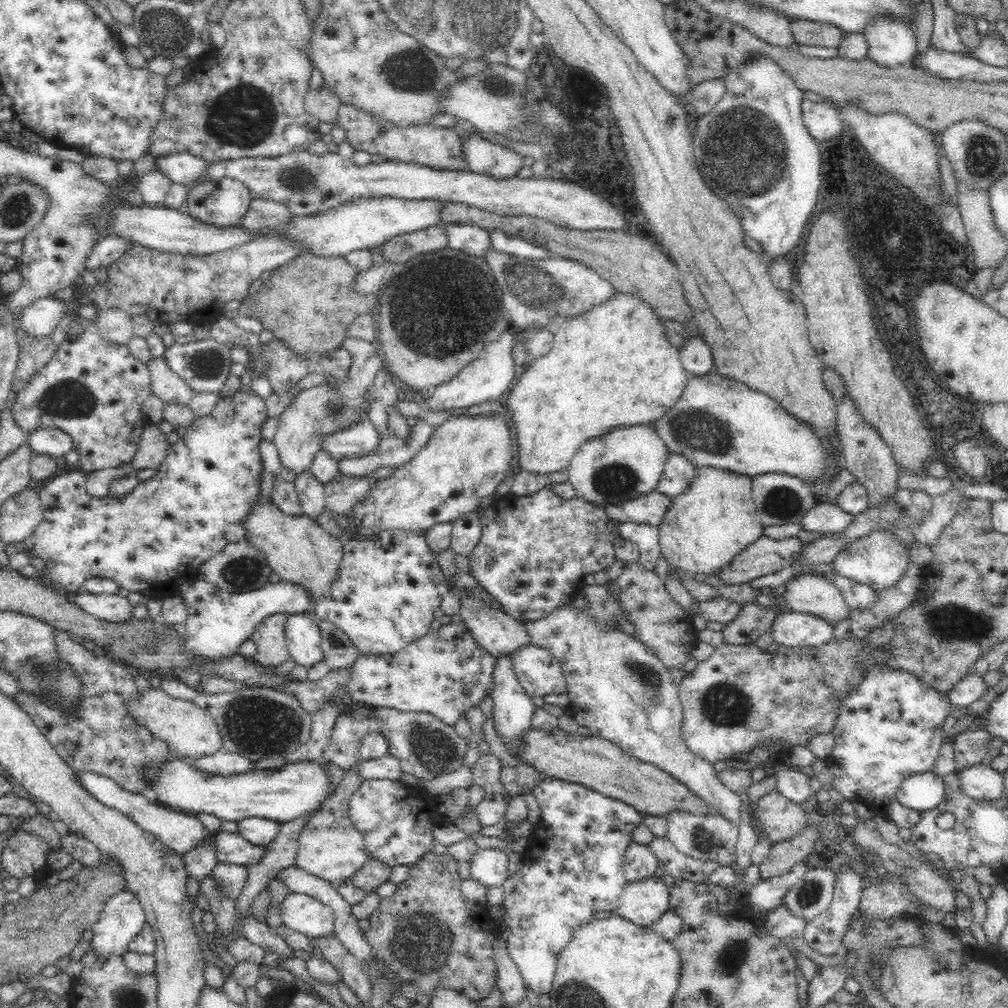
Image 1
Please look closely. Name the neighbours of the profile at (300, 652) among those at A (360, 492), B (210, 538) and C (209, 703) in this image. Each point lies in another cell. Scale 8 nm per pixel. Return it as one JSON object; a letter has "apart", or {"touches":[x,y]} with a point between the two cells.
{"A":"apart","B":"apart","C":"apart"}

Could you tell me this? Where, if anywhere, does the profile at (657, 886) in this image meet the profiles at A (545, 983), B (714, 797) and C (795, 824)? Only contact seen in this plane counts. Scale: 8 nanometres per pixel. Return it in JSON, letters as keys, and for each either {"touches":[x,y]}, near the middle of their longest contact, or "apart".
{"A":{"touches":[619,897]},"B":"apart","C":"apart"}

